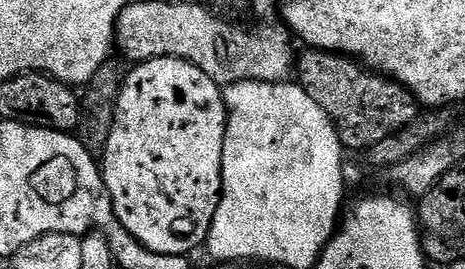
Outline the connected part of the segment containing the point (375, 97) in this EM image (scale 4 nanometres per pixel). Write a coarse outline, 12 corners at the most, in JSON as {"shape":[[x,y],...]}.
{"shape":[[334,51],[300,52],[296,82],[368,152],[419,117],[388,75]]}

